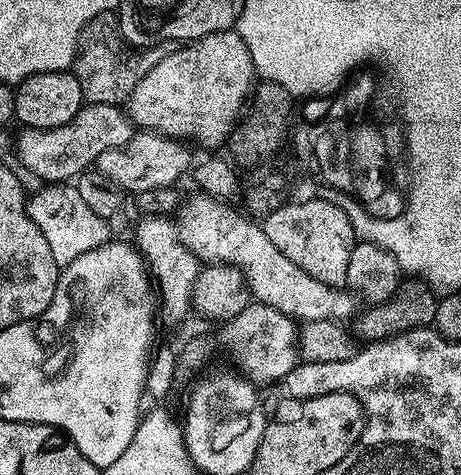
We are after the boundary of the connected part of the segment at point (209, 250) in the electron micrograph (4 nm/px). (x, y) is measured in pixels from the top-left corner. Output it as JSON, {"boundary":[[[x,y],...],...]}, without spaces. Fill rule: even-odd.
{"boundary":[[[219,203],[211,206],[213,206],[211,211],[205,212],[204,215],[191,215],[184,223],[181,223],[181,234],[191,251],[204,264],[229,263],[239,268],[247,278],[247,287],[251,290],[254,302],[269,305],[273,309],[285,313],[290,319],[303,323],[325,321],[326,319],[347,321],[347,318],[350,320],[356,314],[355,302],[357,299],[350,290],[325,285],[321,281],[317,281],[315,277],[309,277],[309,273],[305,273],[305,269],[301,269],[301,265],[289,261],[289,257],[285,257],[285,253],[281,253],[281,249],[277,249],[277,245],[273,245],[273,241],[269,241],[269,237],[265,237],[263,228],[258,222],[252,221],[244,214],[241,216],[229,211],[225,208],[228,206]]]}

